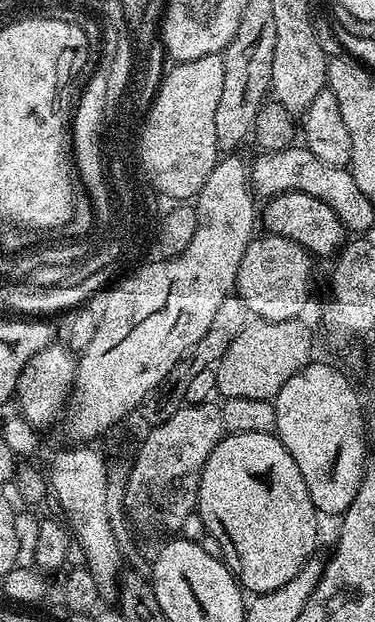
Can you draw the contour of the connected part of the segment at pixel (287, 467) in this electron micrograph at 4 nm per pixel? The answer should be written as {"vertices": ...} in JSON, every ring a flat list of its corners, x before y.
{"vertices":[[228,433,222,438,214,447,214,451,210,451,210,459,206,459,204,464,196,496,196,509,202,523,205,524,207,536,216,540,217,547,215,546,215,548,218,550,219,556,227,565,232,576,239,581,241,590,247,591,249,594,259,595,278,591,278,587,286,587,286,583,290,583,290,579,294,579,294,575,298,575,298,571,302,571,302,567,308,562,309,557,317,552,316,520,318,520,318,514,310,499,310,491,306,491,306,479,302,479,302,471,298,471,298,463,294,463,294,455,290,455,290,451,286,451,286,447,275,433]]}

